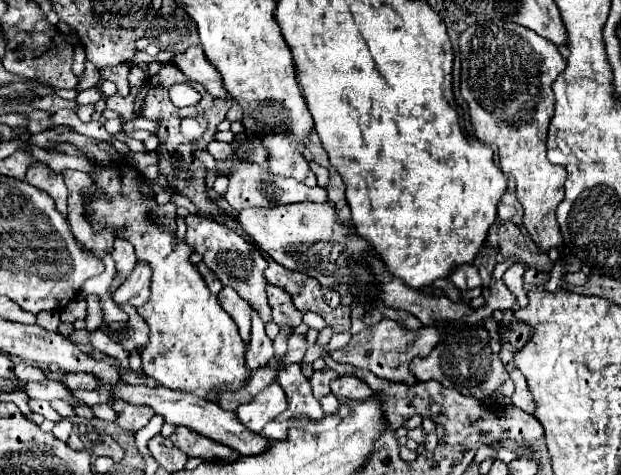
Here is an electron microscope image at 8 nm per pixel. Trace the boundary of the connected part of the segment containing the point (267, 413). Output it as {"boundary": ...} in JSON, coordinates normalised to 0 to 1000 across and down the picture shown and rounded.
{"boundary":[[[436,806],[404,848],[388,853],[382,861],[382,878],[385,886],[391,886],[391,895],[401,907],[420,912],[424,899],[433,886],[440,886],[449,869],[456,869],[459,861],[462,861],[462,840],[459,840],[456,819],[446,806]]]}

